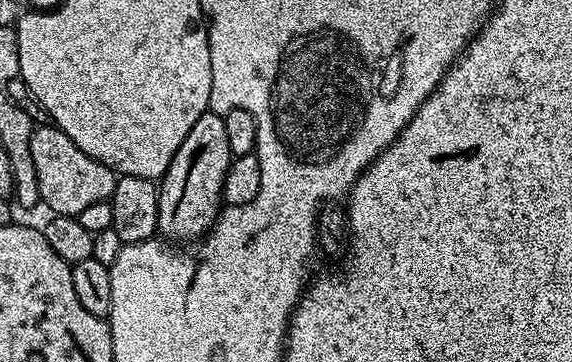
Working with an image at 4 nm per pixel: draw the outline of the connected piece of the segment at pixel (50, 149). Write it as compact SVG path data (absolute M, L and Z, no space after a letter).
M40 124L30 136L30 157L34 159L34 172L38 172L39 201L52 209L53 215L78 216L89 204L111 199L118 175L106 164L86 156L66 132L51 124Z

